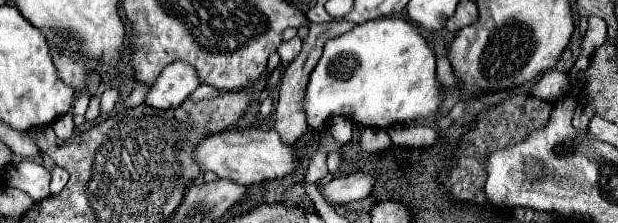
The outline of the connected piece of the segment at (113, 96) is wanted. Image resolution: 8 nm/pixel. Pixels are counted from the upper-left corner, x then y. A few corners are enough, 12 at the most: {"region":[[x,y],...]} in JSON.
{"region":[[118,88],[102,94],[102,116],[110,116],[120,100]]}

